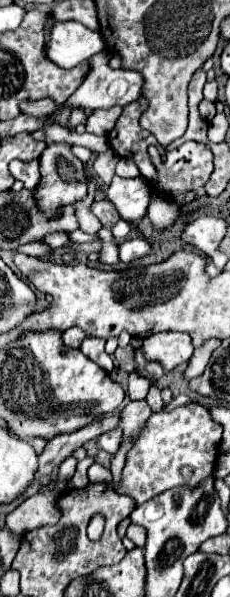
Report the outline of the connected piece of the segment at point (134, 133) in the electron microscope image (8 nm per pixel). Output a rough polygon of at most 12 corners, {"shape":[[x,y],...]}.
{"shape":[[146,97],[126,105],[108,135],[116,155],[148,159],[152,133],[138,123]]}

